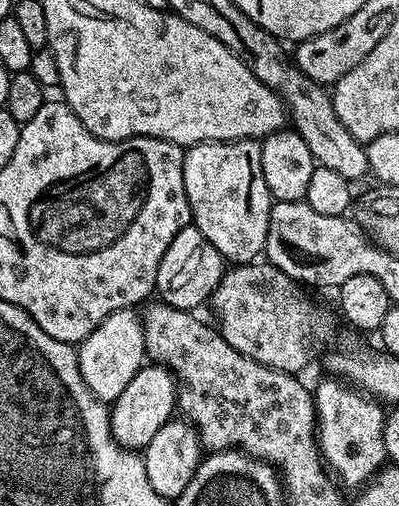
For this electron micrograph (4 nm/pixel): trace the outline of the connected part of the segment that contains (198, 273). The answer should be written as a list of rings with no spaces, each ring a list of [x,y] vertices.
[[[191,225],[180,229],[180,233],[172,237],[172,245],[164,249],[164,257],[160,257],[160,269],[156,273],[156,291],[161,302],[181,311],[194,311],[213,295],[223,274],[222,254],[207,241],[204,233],[200,233],[197,227]]]

